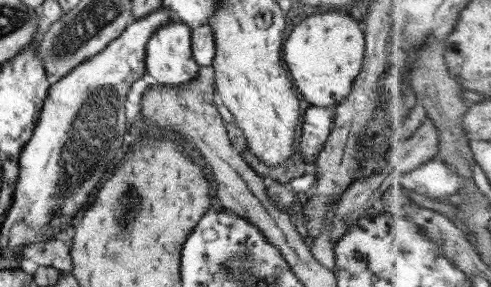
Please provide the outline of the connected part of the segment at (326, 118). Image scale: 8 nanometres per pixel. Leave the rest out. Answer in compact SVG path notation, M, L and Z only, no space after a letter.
M309 106L302 118L298 153L306 160L314 158L326 142L333 116L324 107Z

